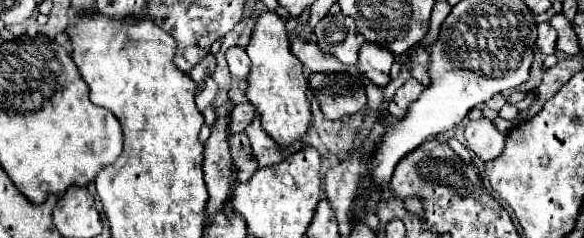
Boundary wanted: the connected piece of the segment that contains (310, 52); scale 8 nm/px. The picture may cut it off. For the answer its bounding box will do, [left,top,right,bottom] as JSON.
[291,37,349,73]

